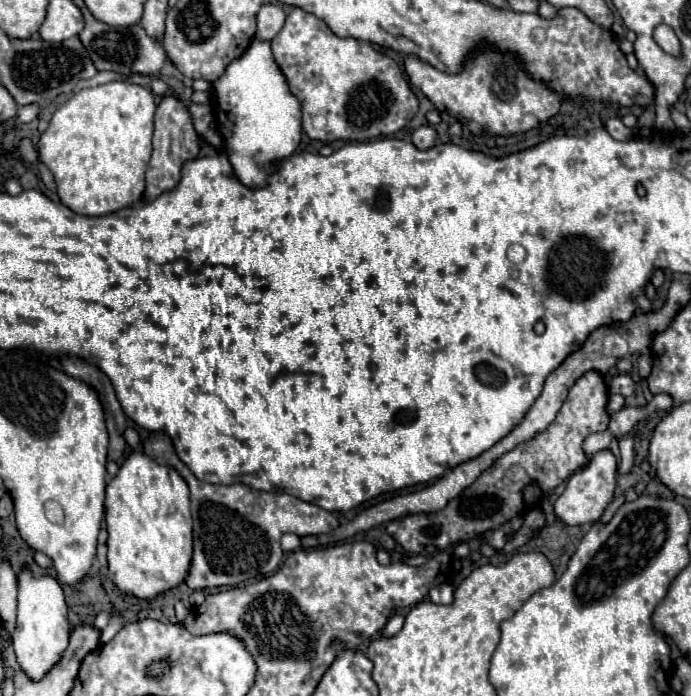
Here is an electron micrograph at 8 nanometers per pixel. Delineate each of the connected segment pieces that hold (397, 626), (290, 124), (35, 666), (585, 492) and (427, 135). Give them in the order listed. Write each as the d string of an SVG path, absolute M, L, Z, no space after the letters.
M393 614L393 616L389 618L385 630L383 630L383 636L393 636L393 634L397 634L397 632L401 630L401 626L403 626L403 620L405 620L403 614Z
M253 40L247 52L239 60L233 60L227 66L225 74L217 82L213 82L213 86L215 98L219 102L215 116L219 134L225 140L223 150L227 150L235 174L249 188L263 186L275 162L291 156L301 142L301 106L289 92L287 80L273 60L271 44Z
M21 572L19 580L19 610L17 610L17 628L11 636L17 664L31 680L39 680L51 672L51 666L59 664L63 650L69 642L69 622L67 622L67 604L63 598L61 584L51 576L35 578L31 572Z
M605 450L597 452L593 456L593 460L587 464L587 468L575 472L573 478L569 478L563 494L553 504L555 518L561 520L563 524L569 524L569 526L579 526L579 524L585 524L585 522L599 520L603 510L607 508L607 504L614 498L617 473L618 466L615 462L615 456L611 452L605 452Z
M421 126L413 132L413 144L419 150L429 150L431 146L435 146L435 140L437 140L437 132L429 126Z

